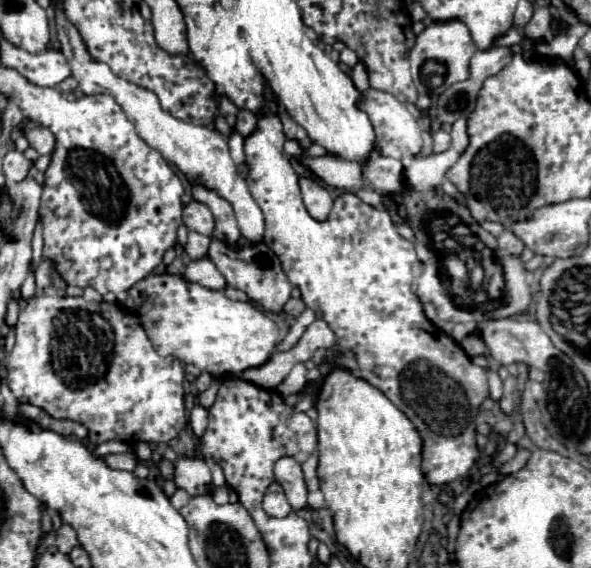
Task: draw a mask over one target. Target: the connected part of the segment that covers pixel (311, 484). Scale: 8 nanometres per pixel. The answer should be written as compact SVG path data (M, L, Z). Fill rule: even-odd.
M311 454L303 464L303 476L305 476L305 484L309 490L317 490L319 488L319 480L317 480L317 454Z

